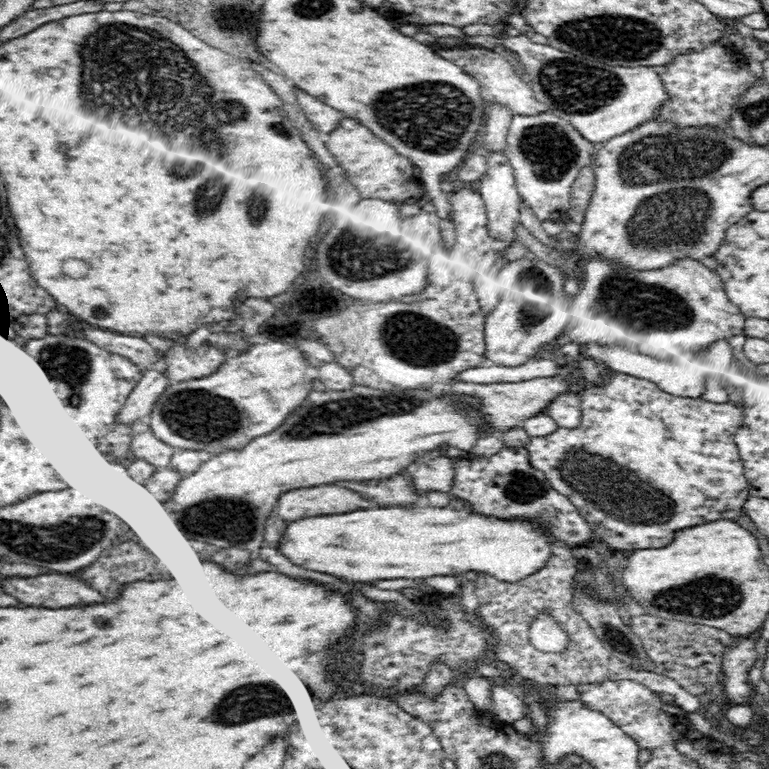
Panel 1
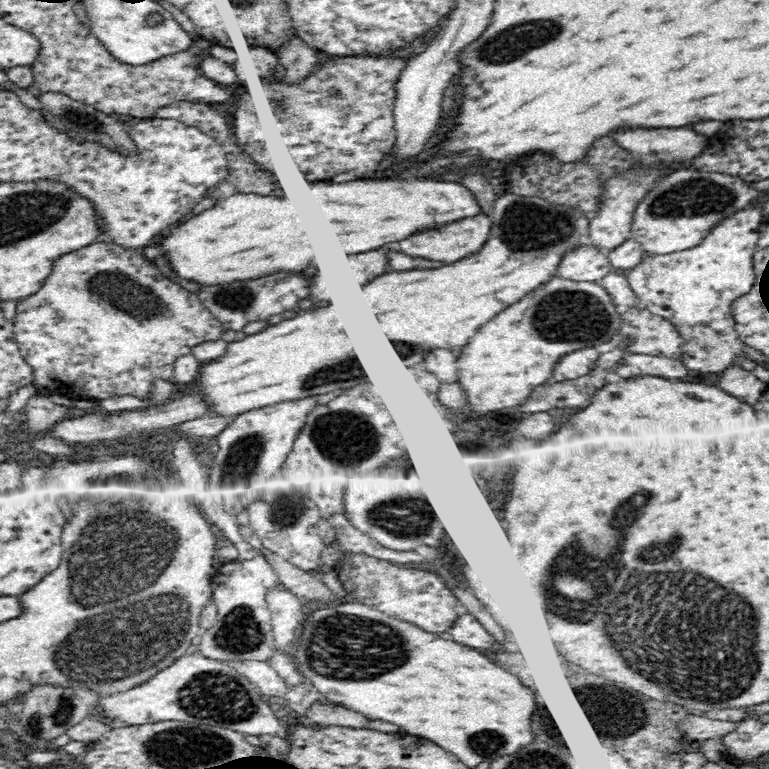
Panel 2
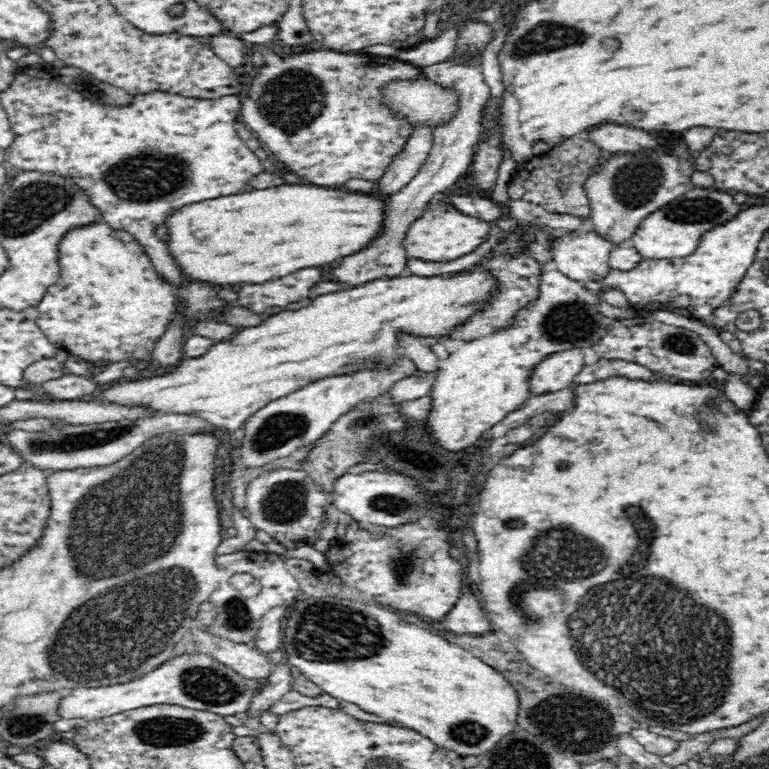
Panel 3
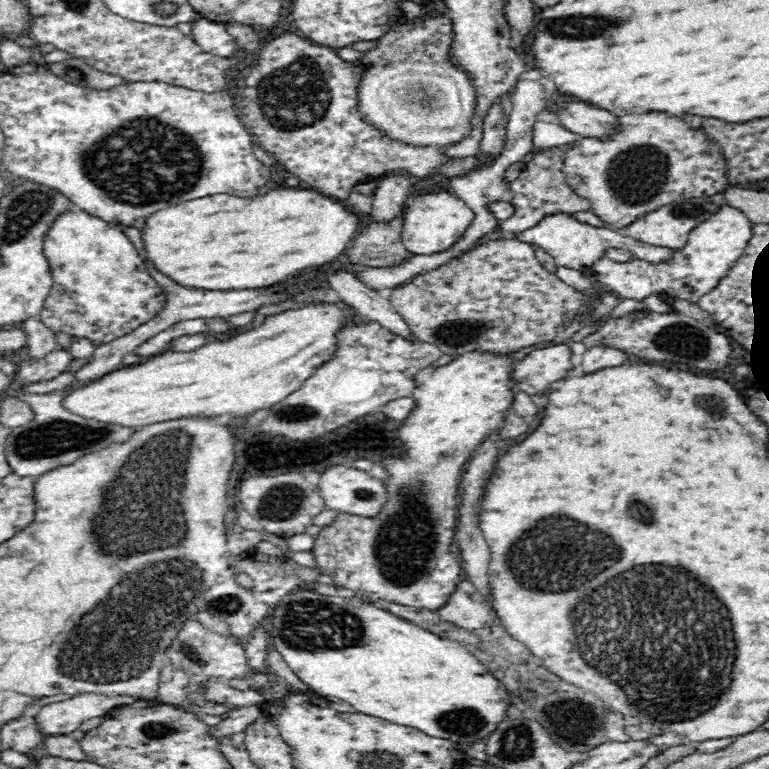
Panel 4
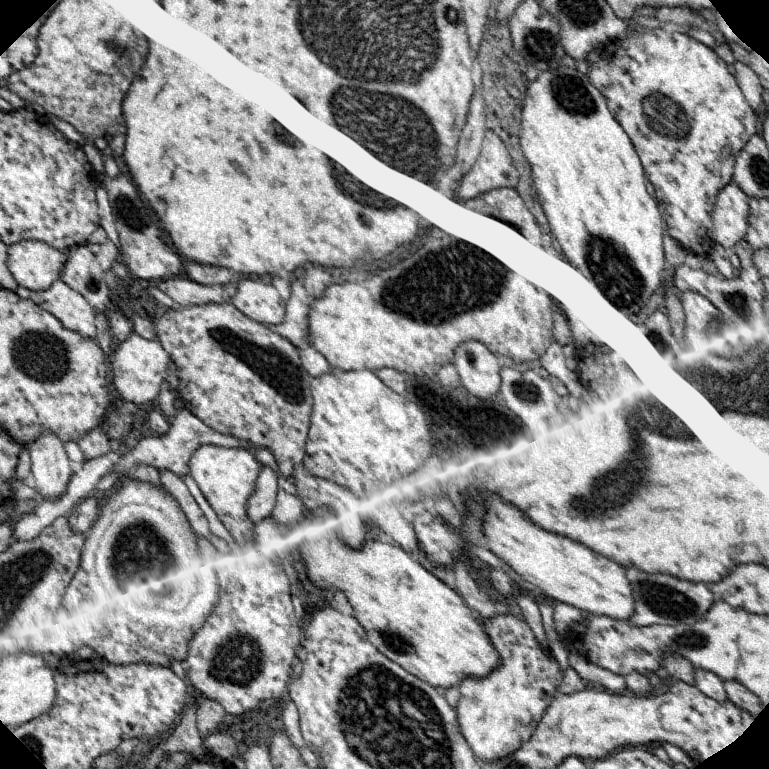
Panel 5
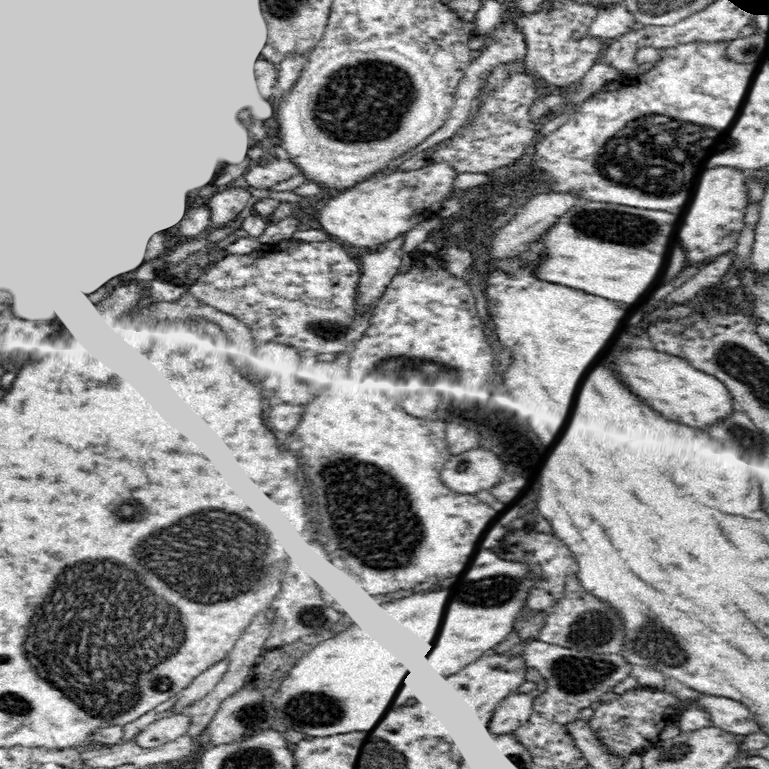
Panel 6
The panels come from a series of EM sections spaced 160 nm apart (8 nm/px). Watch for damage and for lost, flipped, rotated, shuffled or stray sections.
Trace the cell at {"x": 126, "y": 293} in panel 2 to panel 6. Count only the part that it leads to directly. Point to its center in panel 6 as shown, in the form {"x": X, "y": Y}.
{"x": 704, "y": 209}

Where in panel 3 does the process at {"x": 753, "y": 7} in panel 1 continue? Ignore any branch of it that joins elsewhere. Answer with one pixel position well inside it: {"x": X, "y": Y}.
{"x": 63, "y": 756}

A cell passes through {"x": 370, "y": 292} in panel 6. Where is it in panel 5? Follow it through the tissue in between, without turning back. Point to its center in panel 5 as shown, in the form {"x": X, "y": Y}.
{"x": 261, "y": 503}

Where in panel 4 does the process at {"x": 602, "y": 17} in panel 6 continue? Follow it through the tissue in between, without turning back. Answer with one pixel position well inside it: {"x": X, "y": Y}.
{"x": 214, "y": 36}

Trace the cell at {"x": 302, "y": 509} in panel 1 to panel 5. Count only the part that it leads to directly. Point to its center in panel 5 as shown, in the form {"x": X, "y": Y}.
{"x": 226, "y": 476}

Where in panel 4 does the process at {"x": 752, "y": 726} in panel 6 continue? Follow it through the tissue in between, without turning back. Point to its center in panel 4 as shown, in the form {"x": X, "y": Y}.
{"x": 61, "y": 718}

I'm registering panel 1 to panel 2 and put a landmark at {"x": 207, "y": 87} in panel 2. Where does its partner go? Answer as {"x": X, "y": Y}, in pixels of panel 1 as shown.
{"x": 534, "y": 693}

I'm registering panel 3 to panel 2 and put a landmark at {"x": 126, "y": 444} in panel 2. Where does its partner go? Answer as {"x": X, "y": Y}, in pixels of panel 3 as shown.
{"x": 141, "y": 430}

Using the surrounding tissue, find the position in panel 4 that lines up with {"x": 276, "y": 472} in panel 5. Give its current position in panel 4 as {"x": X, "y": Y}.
{"x": 395, "y": 259}

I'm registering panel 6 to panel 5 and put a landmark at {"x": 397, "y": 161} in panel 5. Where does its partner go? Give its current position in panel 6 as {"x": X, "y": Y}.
{"x": 232, "y": 552}

